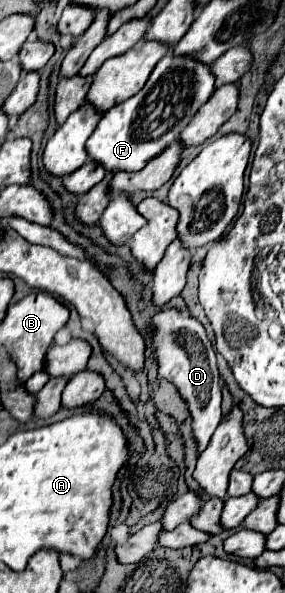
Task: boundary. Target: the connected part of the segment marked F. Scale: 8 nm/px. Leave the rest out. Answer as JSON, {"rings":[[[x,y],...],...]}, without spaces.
{"rings":[[[166,55],[130,101],[114,105],[110,113],[104,113],[86,143],[86,151],[96,163],[104,165],[106,171],[138,171],[178,139],[212,93],[214,73],[210,73],[210,65],[186,55]]]}

